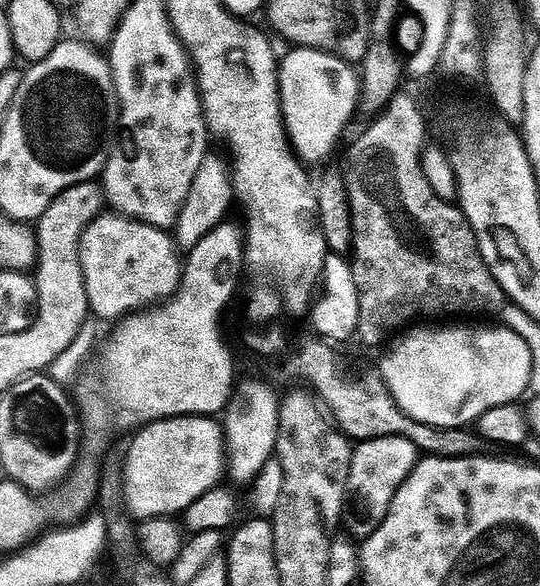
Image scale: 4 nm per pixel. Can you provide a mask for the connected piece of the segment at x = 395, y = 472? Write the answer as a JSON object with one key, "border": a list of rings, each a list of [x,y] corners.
{"border":[[[399,437],[375,438],[370,440],[373,443],[373,449],[369,449],[369,457],[377,461],[372,469],[365,469],[365,473],[357,473],[357,461],[351,459],[349,468],[349,487],[348,492],[357,500],[357,505],[361,508],[361,521],[353,521],[349,529],[354,533],[352,536],[357,539],[370,537],[377,529],[375,523],[369,520],[373,517],[382,517],[387,519],[387,511],[391,511],[391,503],[395,503],[395,495],[399,495],[399,487],[411,475],[411,471],[417,466],[419,452],[415,443],[409,439]]]}

